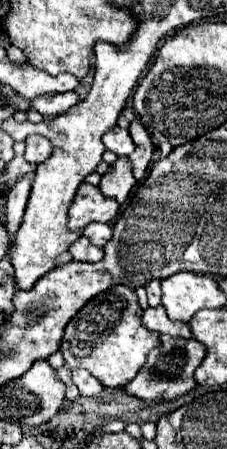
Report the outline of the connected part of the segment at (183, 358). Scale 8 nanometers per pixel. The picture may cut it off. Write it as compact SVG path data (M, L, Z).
M160 335L160 347L152 349L152 353L148 353L148 361L144 363L140 373L124 389L130 397L136 397L142 403L146 403L146 407L156 405L160 399L174 401L178 397L184 397L188 391L192 391L196 387L194 369L200 365L202 359L204 359L204 345L200 345L198 341Z

